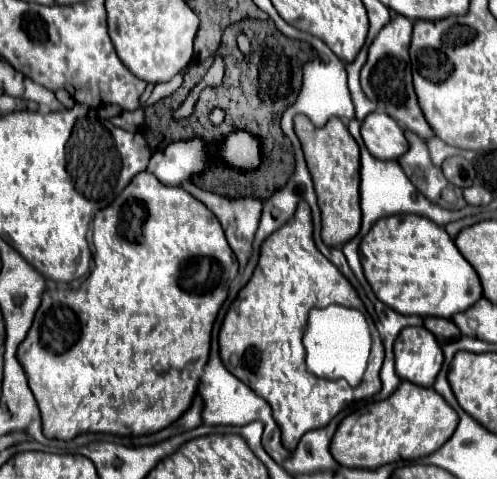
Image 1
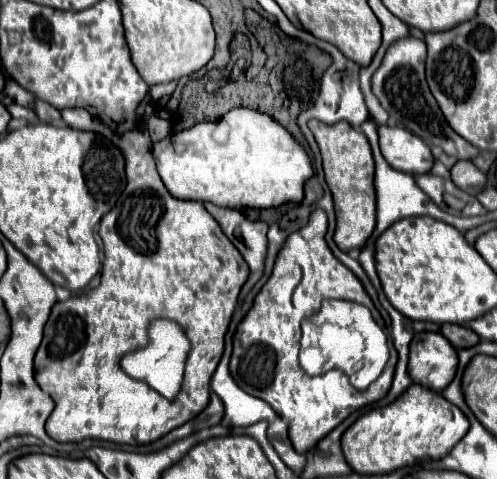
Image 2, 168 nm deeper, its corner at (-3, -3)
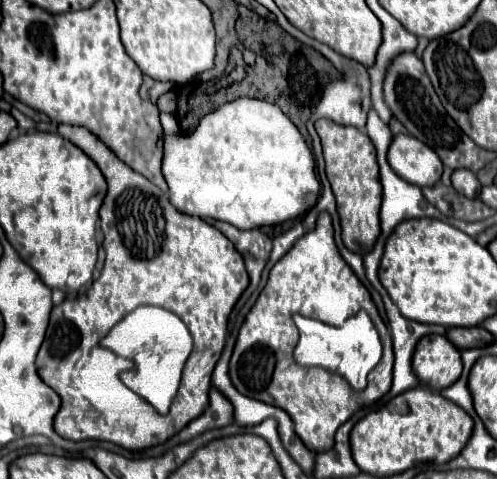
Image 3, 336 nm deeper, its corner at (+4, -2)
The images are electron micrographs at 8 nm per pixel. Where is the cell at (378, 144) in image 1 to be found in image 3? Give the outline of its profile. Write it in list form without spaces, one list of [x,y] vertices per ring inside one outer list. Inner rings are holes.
[[[399,134],[393,138],[389,148],[389,164],[403,180],[419,188],[435,186],[443,174],[441,158],[409,134]]]

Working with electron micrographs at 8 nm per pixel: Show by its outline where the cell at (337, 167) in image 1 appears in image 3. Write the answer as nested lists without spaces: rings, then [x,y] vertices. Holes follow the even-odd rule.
[[[317,120],[315,128],[323,144],[327,178],[337,198],[343,244],[355,254],[357,252],[369,254],[375,246],[377,236],[381,234],[381,226],[379,226],[381,184],[379,184],[379,166],[377,166],[375,146],[367,134],[351,126],[341,126],[331,120]]]

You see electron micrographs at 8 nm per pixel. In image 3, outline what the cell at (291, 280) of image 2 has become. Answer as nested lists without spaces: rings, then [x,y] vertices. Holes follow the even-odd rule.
[[[321,212],[317,228],[299,238],[293,248],[273,266],[267,286],[247,314],[231,356],[231,380],[241,394],[267,404],[275,404],[289,412],[295,422],[295,432],[305,442],[305,446],[309,446],[309,450],[321,452],[333,448],[337,428],[345,424],[361,404],[371,404],[389,392],[393,382],[391,372],[393,348],[389,330],[381,320],[371,294],[355,276],[351,266],[341,258],[333,238],[331,214]],[[359,310],[367,310],[367,314],[375,320],[383,342],[381,362],[369,372],[368,384],[361,394],[353,390],[345,378],[325,374],[317,368],[305,368],[293,358],[293,348],[299,340],[299,330],[295,330],[293,322],[295,312],[319,318],[325,324],[339,326]],[[359,396],[363,396],[361,404]]]

